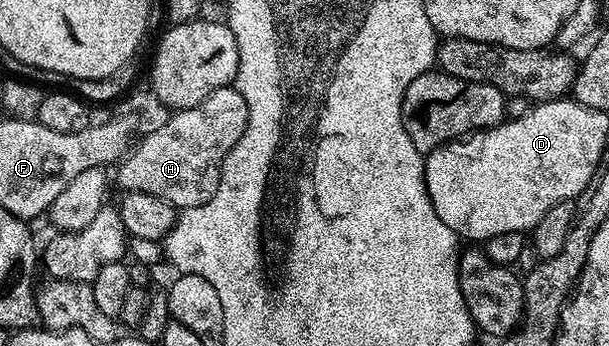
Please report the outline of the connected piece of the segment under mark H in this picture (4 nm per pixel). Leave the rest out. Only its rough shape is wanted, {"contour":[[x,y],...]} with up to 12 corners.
{"contour":[[236,87],[170,112],[116,166],[178,210],[215,195],[247,127]]}

